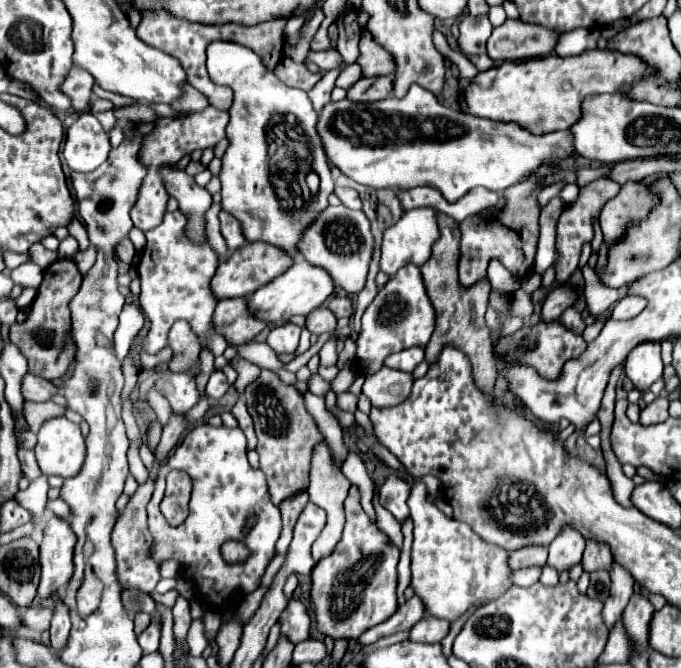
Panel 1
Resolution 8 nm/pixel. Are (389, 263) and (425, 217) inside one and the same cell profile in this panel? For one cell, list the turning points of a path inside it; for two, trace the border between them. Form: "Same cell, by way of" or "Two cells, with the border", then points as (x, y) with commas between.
Same cell, by way of (394, 250)

